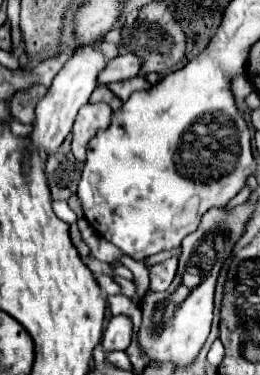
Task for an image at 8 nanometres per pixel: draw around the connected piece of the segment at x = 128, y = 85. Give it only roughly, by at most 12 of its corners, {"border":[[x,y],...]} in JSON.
{"border":[[143,76],[107,86],[123,102],[137,90],[149,90]]}

